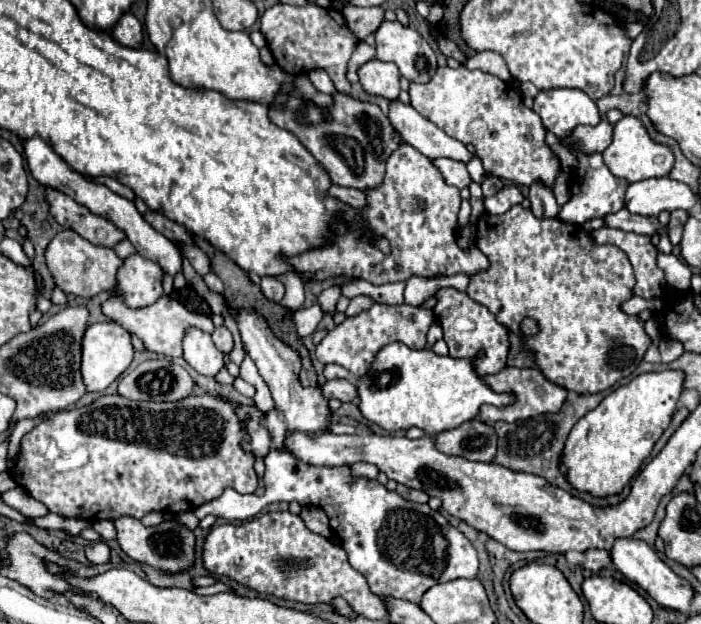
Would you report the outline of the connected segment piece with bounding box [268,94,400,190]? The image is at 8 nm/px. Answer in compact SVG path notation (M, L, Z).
M338 94L334 96L334 106L328 108L334 120L316 126L298 124L294 120L298 108L302 108L302 100L294 96L288 100L284 110L270 108L268 116L276 126L290 130L314 154L314 158L328 170L332 184L358 190L372 190L382 184L384 162L400 146L400 136L394 132L390 120L376 104L354 100L348 94Z

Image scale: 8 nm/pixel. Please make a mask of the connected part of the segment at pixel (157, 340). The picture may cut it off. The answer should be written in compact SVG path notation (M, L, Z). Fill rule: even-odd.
M110 296L104 304L102 304L102 312L114 320L116 324L120 324L122 328L126 328L128 332L136 334L142 342L144 342L144 348L150 350L150 352L156 352L156 354L162 354L162 356L170 356L170 358L180 358L182 356L182 338L186 334L186 328L200 328L202 332L212 332L214 330L214 324L208 316L204 314L196 314L196 312L190 312L186 310L178 300L170 298L170 296L162 296L160 300L156 300L152 306L146 306L146 308L128 308L120 296Z

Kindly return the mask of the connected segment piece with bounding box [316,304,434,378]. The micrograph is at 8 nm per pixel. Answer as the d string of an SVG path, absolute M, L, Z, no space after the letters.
M372 304L368 310L354 318L346 318L340 326L330 330L322 342L316 346L316 358L322 364L340 364L348 368L356 378L366 376L376 352L390 342L404 342L408 348L420 350L426 346L426 332L434 322L432 310L422 310L414 306L386 306Z

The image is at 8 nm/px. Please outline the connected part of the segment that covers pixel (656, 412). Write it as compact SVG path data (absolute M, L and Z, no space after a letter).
M682 370L644 372L626 386L610 392L594 410L580 418L566 440L562 456L570 484L576 490L590 492L592 496L622 492L642 462L650 456L656 440L668 428L682 394L682 384Z

